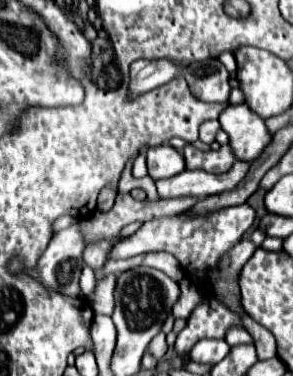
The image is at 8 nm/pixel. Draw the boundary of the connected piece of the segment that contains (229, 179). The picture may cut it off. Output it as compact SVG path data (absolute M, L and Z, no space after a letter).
M237 160L231 170L225 174L209 174L201 170L183 170L181 174L175 174L167 180L157 180L157 190L161 198L181 198L181 196L195 196L195 198L207 198L213 194L227 192L235 188L247 174L249 166L253 162Z

